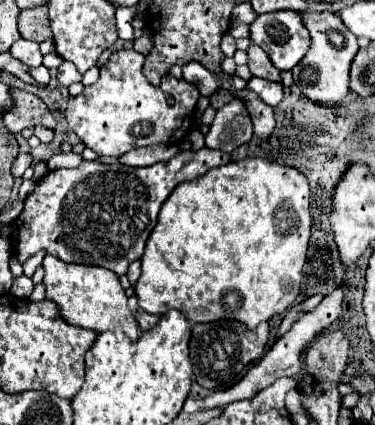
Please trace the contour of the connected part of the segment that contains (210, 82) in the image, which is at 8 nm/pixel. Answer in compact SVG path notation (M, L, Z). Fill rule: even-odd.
M192 61L192 63L184 65L182 69L184 69L184 79L190 81L194 87L198 87L202 97L210 97L210 95L214 95L218 91L218 81L200 63Z

